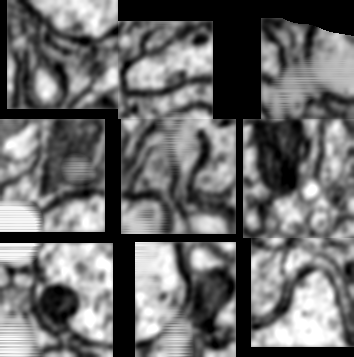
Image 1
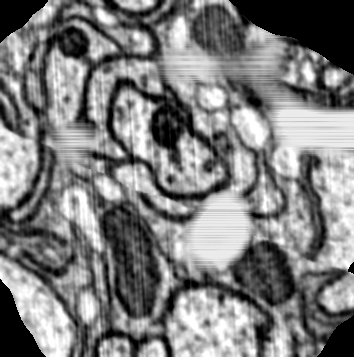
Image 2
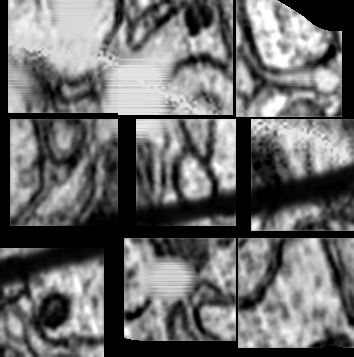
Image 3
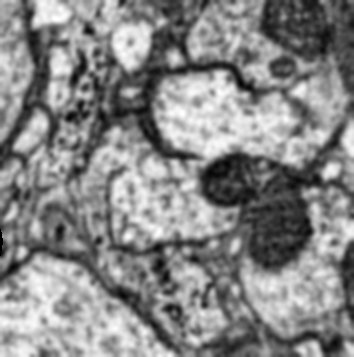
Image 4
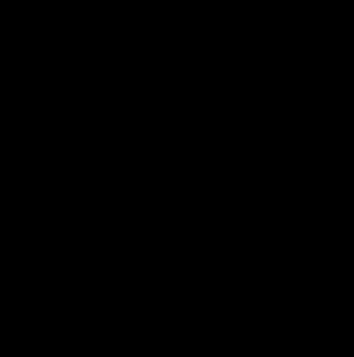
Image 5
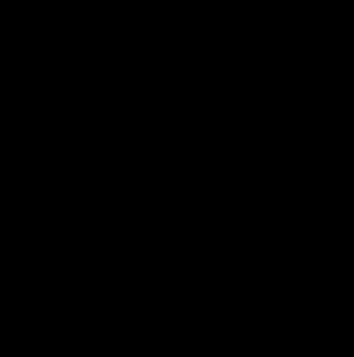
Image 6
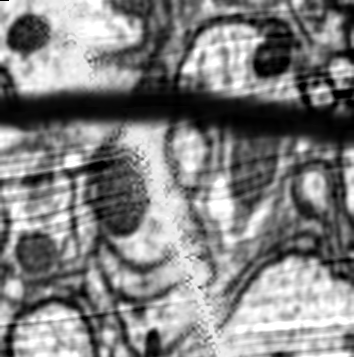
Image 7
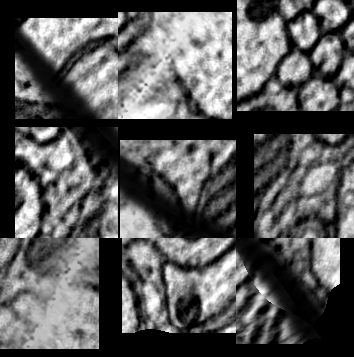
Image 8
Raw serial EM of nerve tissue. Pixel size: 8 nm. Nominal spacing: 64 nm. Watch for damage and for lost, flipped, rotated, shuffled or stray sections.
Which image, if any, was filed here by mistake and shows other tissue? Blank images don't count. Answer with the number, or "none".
4

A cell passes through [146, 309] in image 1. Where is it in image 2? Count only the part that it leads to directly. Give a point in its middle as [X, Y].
[210, 331]

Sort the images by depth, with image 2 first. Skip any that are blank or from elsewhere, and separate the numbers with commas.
2, 8, 3, 7, 1

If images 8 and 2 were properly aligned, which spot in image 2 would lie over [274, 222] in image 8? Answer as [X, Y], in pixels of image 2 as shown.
[88, 242]

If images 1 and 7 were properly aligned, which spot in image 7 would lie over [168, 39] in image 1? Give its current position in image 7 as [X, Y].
[189, 334]

